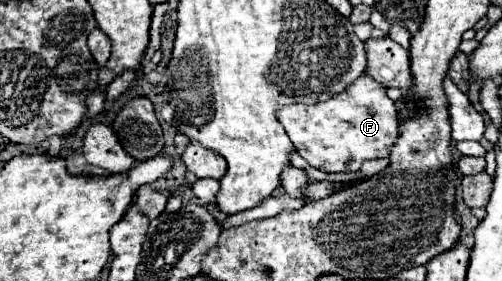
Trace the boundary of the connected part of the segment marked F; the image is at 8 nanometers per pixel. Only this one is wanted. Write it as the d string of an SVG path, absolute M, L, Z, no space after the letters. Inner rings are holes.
M362 74L344 92L320 104L292 104L278 112L296 152L322 172L356 172L364 160L386 158L398 138L396 102L386 96L386 88Z

